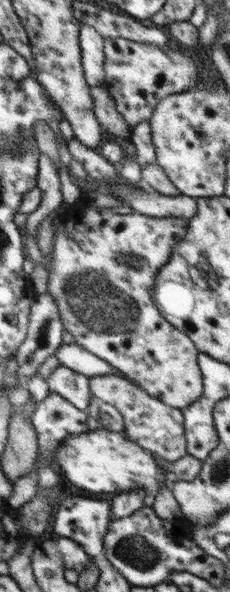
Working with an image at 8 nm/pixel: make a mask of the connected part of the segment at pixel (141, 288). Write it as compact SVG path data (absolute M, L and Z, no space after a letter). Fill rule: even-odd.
M81 197L75 205L71 207L67 206L64 215L60 219L62 219L61 225L59 225L57 231L55 231L55 243L53 243L51 257L49 257L51 269L49 269L47 292L55 298L55 302L57 302L57 306L59 306L61 322L65 330L75 338L75 344L87 349L87 351L93 353L96 357L103 359L108 365L117 369L119 374L124 378L127 378L130 382L143 389L149 396L159 399L159 401L162 401L165 405L183 410L190 407L191 404L195 404L197 399L203 394L202 373L201 368L198 366L199 352L194 347L189 336L177 330L173 325L170 325L166 319L159 314L159 309L157 309L155 301L151 299L151 288L155 286L155 276L157 276L159 269L169 261L173 245L187 235L189 219L175 216L156 218L139 212L119 214L111 212L111 208L103 207L93 209L91 205L87 207L87 199L83 199L83 197Z

